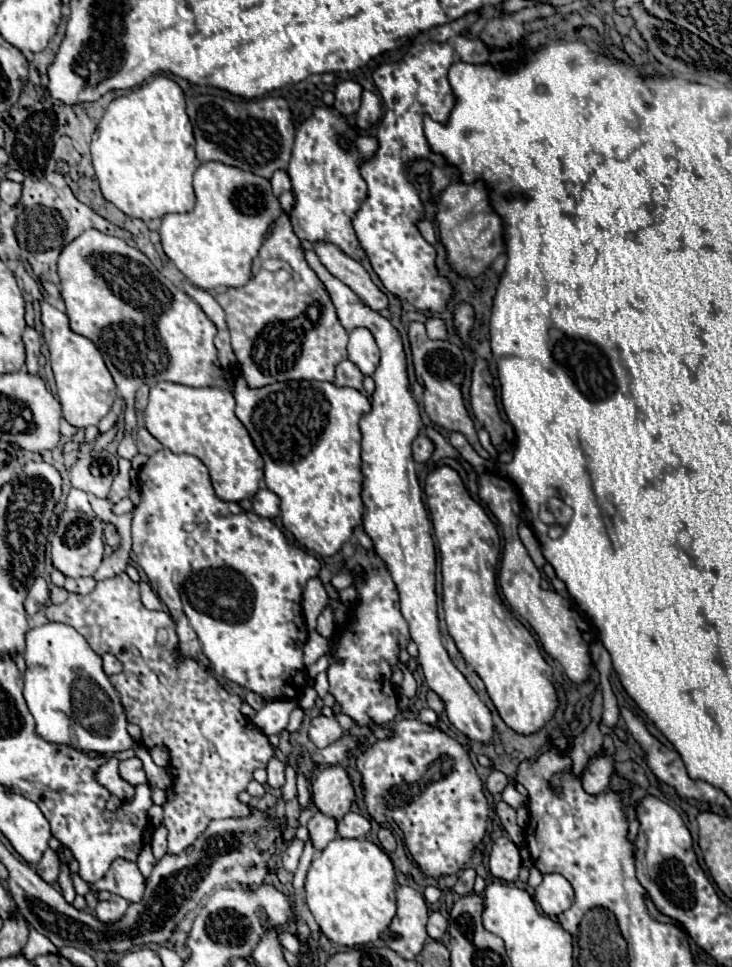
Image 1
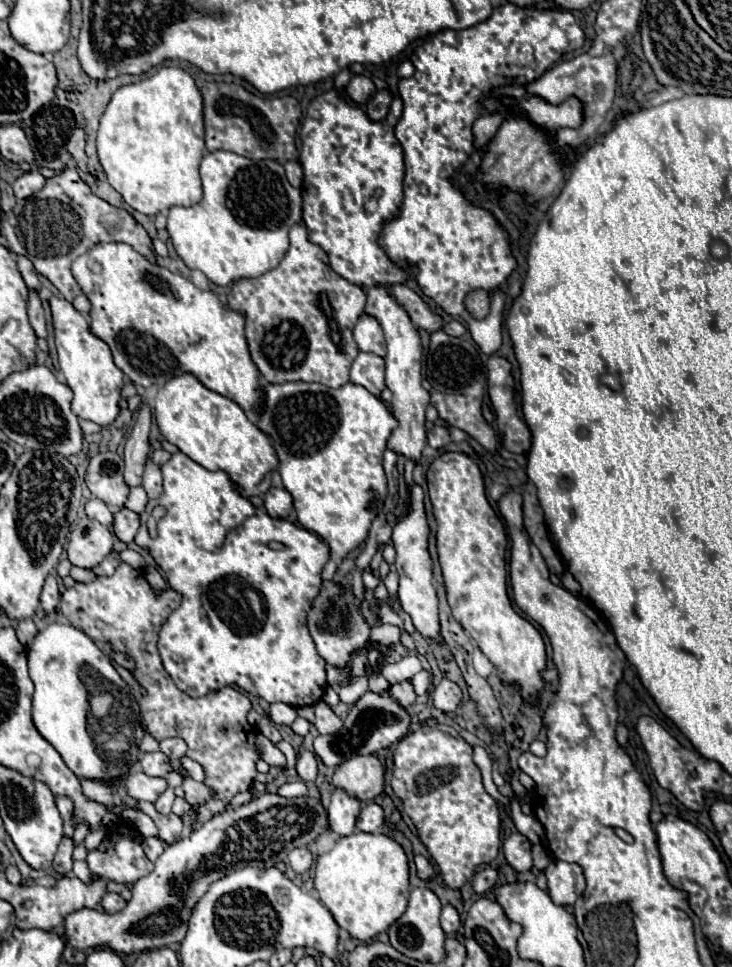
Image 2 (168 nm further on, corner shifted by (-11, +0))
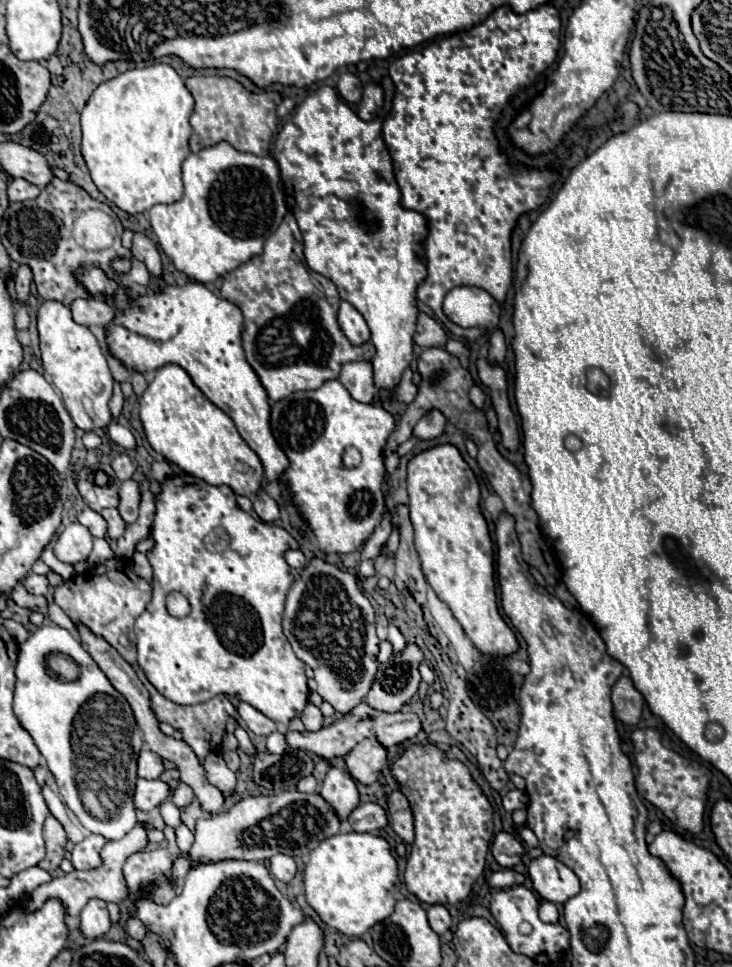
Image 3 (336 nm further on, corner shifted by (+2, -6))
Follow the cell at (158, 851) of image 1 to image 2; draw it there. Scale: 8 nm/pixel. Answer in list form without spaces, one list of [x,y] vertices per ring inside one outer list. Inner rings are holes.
[[[139,802],[137,808],[149,808],[147,814],[153,818],[153,822],[157,824],[158,837],[167,844],[172,844],[176,841],[177,835],[181,834],[183,830],[183,822],[175,816],[175,814],[162,815],[153,810],[155,806],[149,802]]]

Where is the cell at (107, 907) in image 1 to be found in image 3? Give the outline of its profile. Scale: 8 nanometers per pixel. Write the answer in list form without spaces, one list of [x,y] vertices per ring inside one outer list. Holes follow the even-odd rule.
[[[98,898],[88,900],[80,914],[80,930],[88,938],[98,938],[110,930],[110,918],[104,900]]]

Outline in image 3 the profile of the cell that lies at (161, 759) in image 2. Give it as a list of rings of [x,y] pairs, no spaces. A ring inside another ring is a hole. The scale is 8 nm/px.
[[[142,750],[138,756],[138,776],[154,780],[154,778],[160,778],[162,772],[164,772],[162,758],[152,750]]]

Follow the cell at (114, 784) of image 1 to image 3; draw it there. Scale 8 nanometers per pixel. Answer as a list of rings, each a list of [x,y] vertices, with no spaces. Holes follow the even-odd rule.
[[[144,778],[136,780],[134,806],[138,810],[148,812],[148,810],[160,806],[168,796],[170,796],[170,788],[162,780],[144,780]]]

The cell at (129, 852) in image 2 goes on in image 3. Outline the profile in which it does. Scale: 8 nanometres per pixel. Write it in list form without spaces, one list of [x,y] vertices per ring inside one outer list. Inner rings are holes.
[[[88,834],[80,844],[72,848],[72,866],[76,870],[94,870],[100,868],[100,850],[108,840],[100,834]]]

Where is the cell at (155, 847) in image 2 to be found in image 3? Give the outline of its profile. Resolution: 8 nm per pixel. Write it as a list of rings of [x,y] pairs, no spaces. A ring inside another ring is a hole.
[[[170,826],[164,828],[164,834],[168,834],[168,840],[170,840],[168,850],[141,851],[132,854],[126,860],[124,878],[126,878],[130,892],[140,888],[142,884],[160,880],[160,878],[164,878],[164,874],[170,872],[178,846],[174,844],[174,830]]]

